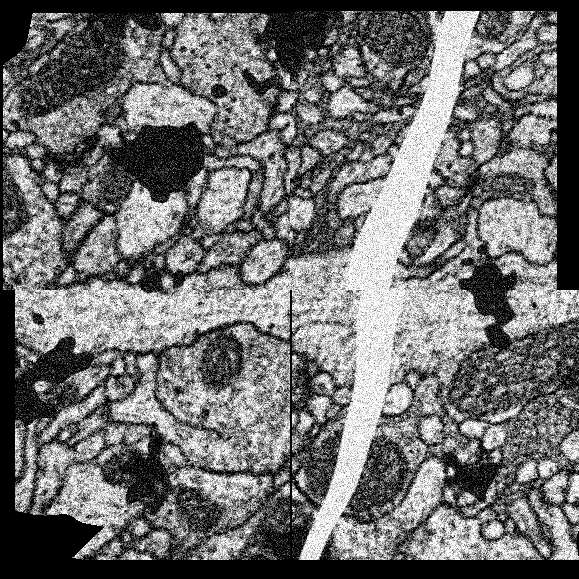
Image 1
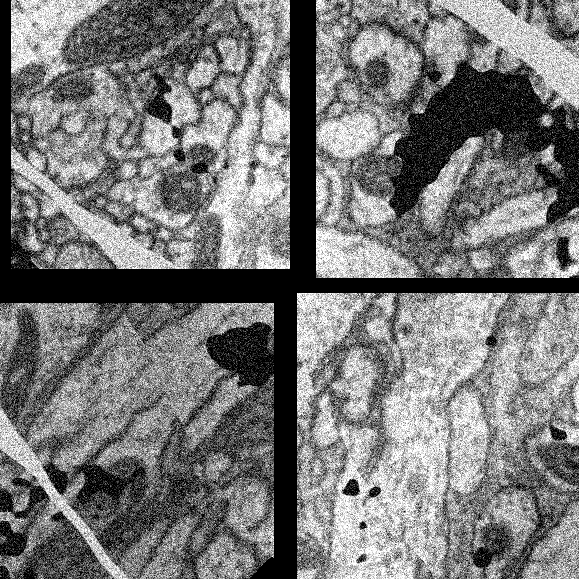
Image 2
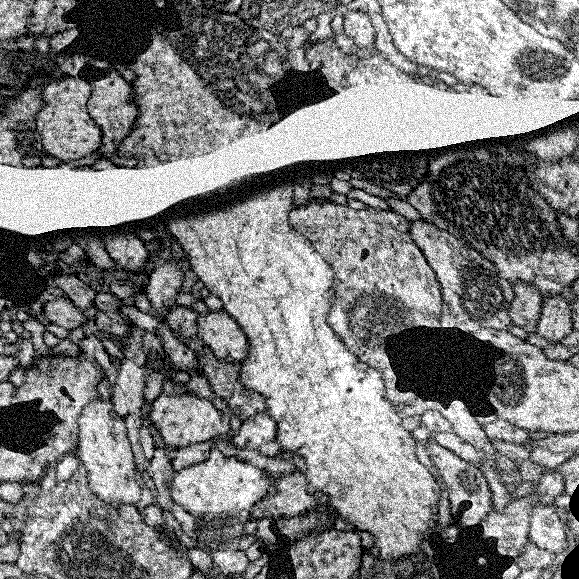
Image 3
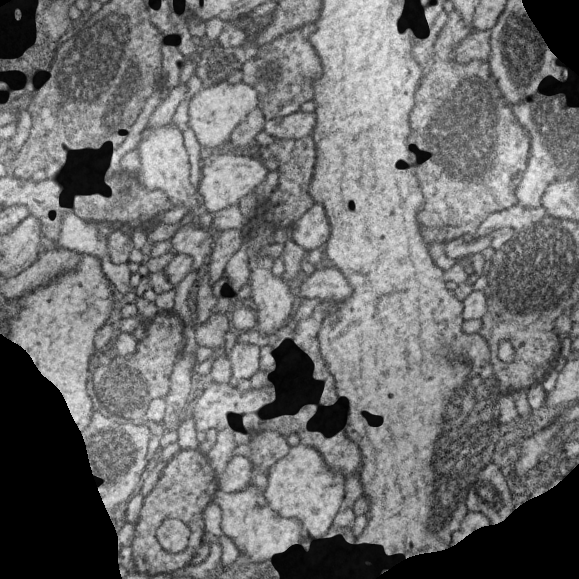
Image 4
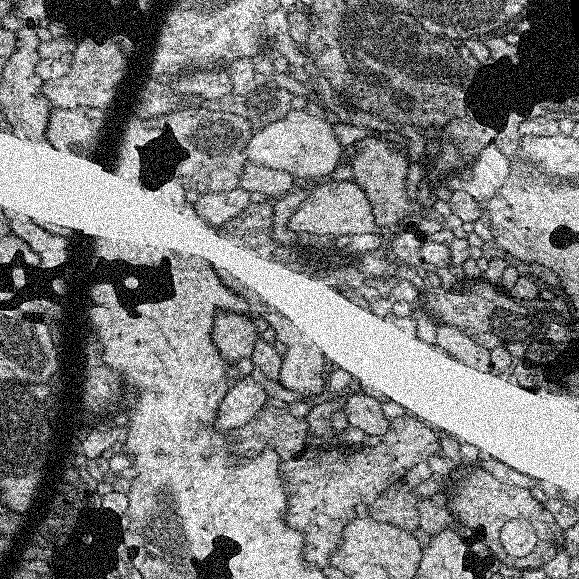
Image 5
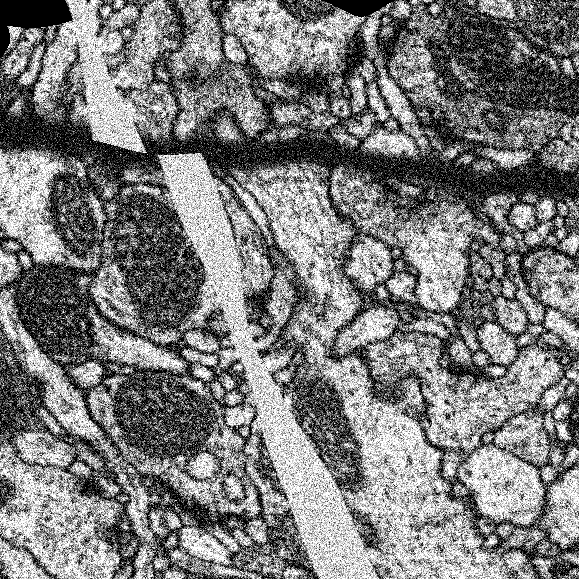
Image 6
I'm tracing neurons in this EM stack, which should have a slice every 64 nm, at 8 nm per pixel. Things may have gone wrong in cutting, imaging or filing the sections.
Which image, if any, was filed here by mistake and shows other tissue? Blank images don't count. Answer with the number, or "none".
2

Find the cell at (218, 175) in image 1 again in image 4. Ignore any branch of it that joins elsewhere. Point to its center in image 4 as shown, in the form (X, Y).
(226, 179)

